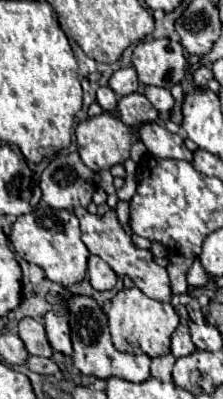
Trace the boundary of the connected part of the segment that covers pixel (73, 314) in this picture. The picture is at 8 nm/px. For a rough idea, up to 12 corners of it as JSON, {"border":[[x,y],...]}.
{"border":[[66,299],[72,363],[82,375],[140,383],[148,355],[112,345],[96,299]]}

